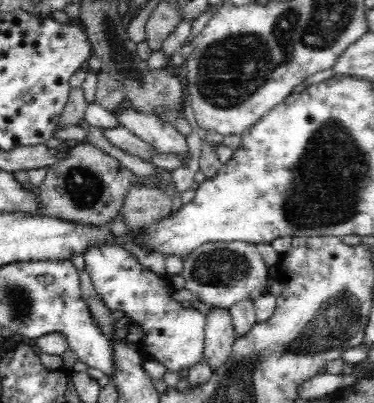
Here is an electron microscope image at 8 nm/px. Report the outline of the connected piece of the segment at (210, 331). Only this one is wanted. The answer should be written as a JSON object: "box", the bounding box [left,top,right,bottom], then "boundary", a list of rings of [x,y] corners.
{"box":[204,309,236,373],"boundary":[[[227,309],[210,310],[204,326],[204,360],[214,373],[230,357],[236,334]]]}

